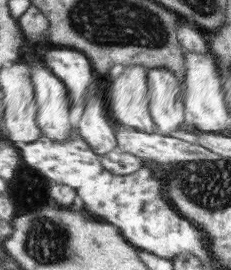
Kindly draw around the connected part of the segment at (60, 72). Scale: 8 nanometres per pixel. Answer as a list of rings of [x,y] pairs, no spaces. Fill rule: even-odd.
[[[69,48],[49,49],[43,55],[43,63],[65,85],[69,99],[69,121],[76,128],[88,88],[93,85],[94,72],[87,57]]]

